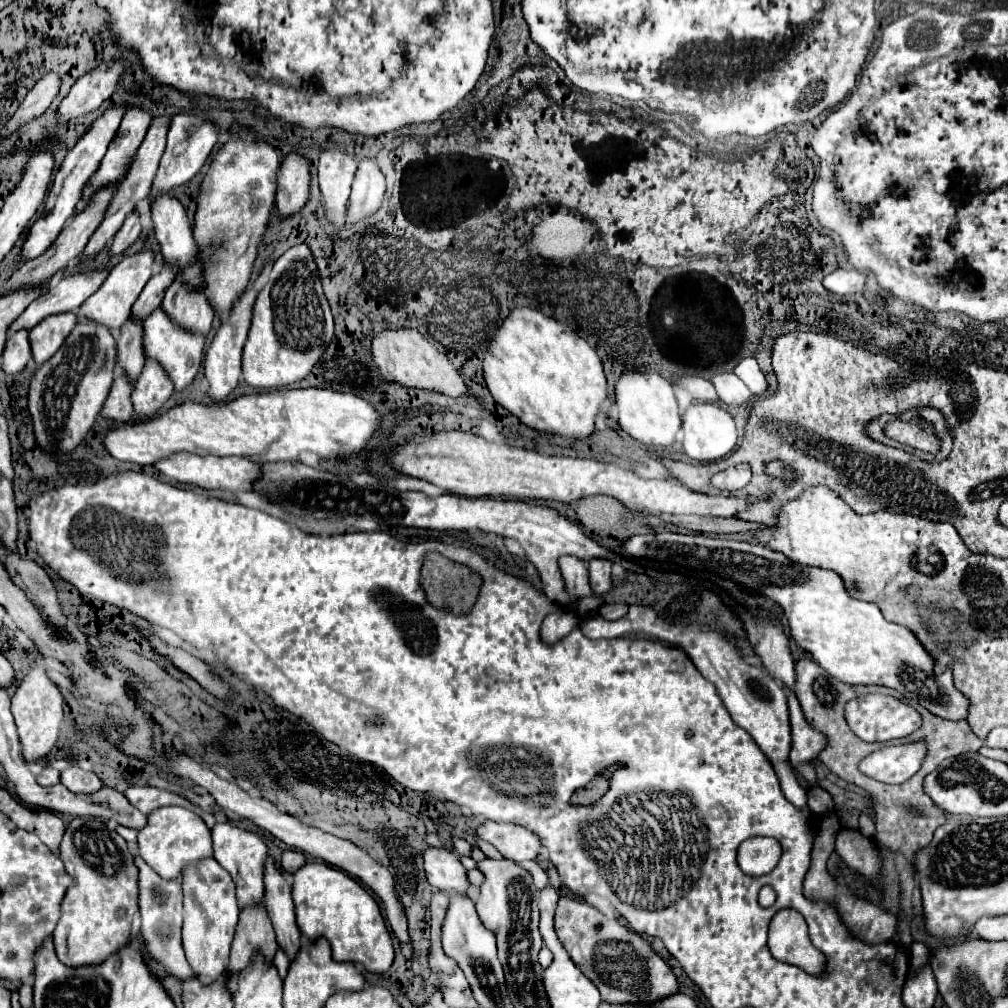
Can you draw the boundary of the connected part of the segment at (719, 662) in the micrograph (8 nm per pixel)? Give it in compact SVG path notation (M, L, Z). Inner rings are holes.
M629 606L629 612L615 622L609 622L601 618L599 614L593 614L581 622L581 630L587 638L621 638L629 634L641 634L647 638L659 638L667 640L673 644L679 644L693 660L697 670L703 674L705 680L709 680L715 688L719 698L723 700L723 706L729 710L731 718L745 728L753 740L761 746L761 750L767 754L771 760L779 780L781 780L781 790L785 798L795 806L795 808L805 808L807 806L807 792L801 792L801 786L797 784L791 766L787 764L789 758L789 748L791 748L791 728L789 728L789 710L787 710L787 698L783 692L783 686L775 682L765 670L759 670L751 664L747 664L741 654L721 638L721 634L707 630L705 626L677 626L671 622L665 622L663 618L657 616L657 612L649 606Z

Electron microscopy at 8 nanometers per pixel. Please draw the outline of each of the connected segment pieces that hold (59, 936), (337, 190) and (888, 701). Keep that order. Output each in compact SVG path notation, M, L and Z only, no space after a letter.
M75 818L69 822L63 836L59 858L63 860L73 884L69 886L63 906L61 920L53 932L53 944L57 958L65 966L97 966L111 954L117 954L125 944L131 942L133 918L139 914L139 868L135 866L133 854L127 842L101 818Z
M337 150L321 152L317 164L319 188L323 194L325 220L335 230L341 230L345 226L347 200L351 194L351 182L355 180L355 170L357 170L357 162L349 154Z
M867 694L867 696L855 698L847 702L845 708L847 708L847 722L851 730L867 742L889 742L889 740L905 738L921 726L921 716L915 708L885 694Z

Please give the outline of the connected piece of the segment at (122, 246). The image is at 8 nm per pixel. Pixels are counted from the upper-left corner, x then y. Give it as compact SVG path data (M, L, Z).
M135 208L135 210L125 218L123 226L119 228L119 232L117 232L115 238L113 238L113 244L109 246L109 256L125 254L125 252L135 244L135 240L141 236L139 216L141 216L141 212Z

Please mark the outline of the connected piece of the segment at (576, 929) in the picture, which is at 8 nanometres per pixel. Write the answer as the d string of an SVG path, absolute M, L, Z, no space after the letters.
M559 898L555 912L555 932L559 934L559 940L569 952L571 960L591 982L595 982L603 1002L651 1004L679 992L679 982L671 966L649 946L643 936L635 934L617 920L609 920L587 902Z

